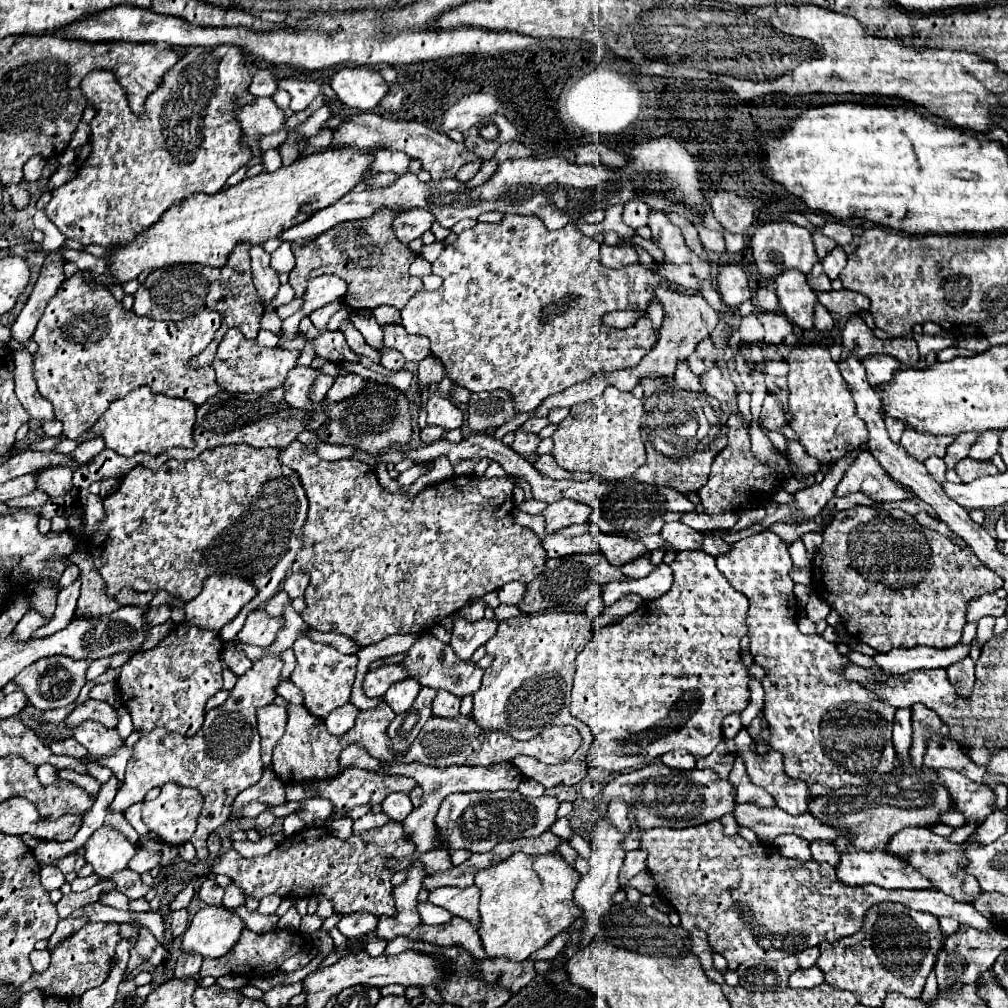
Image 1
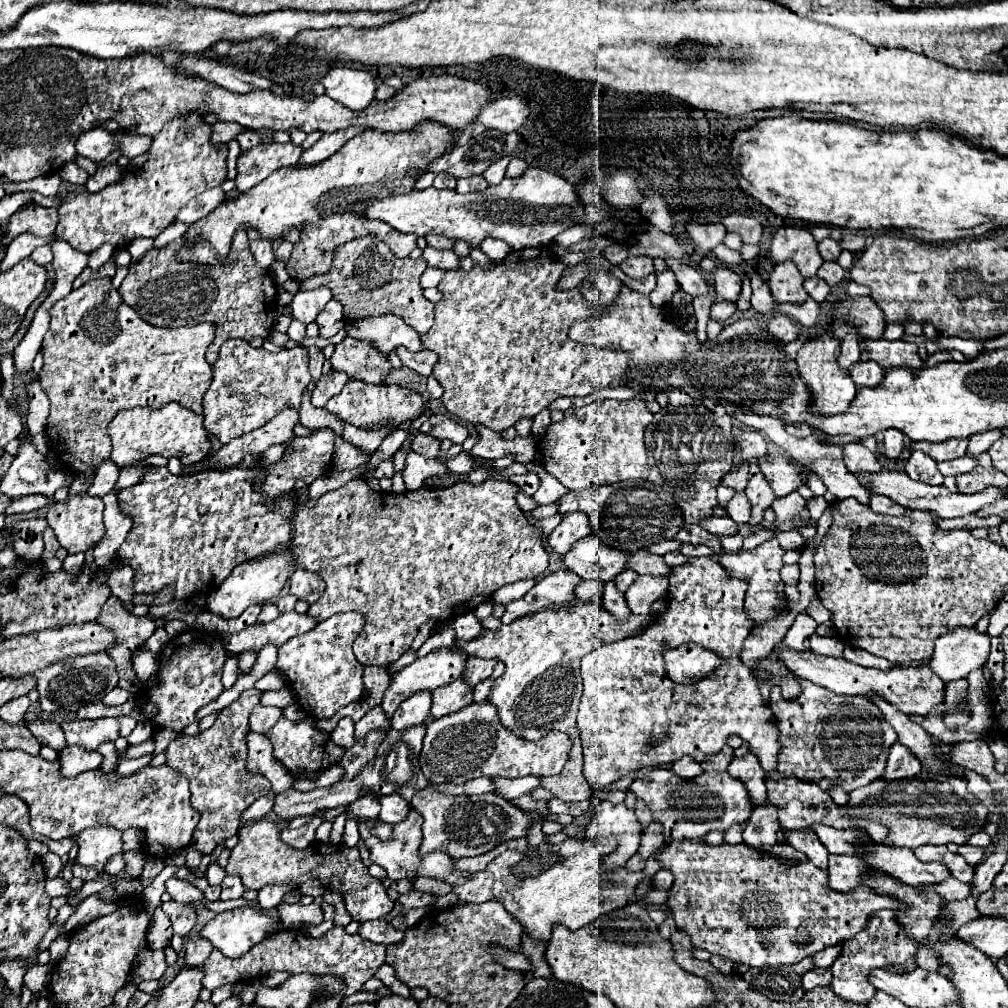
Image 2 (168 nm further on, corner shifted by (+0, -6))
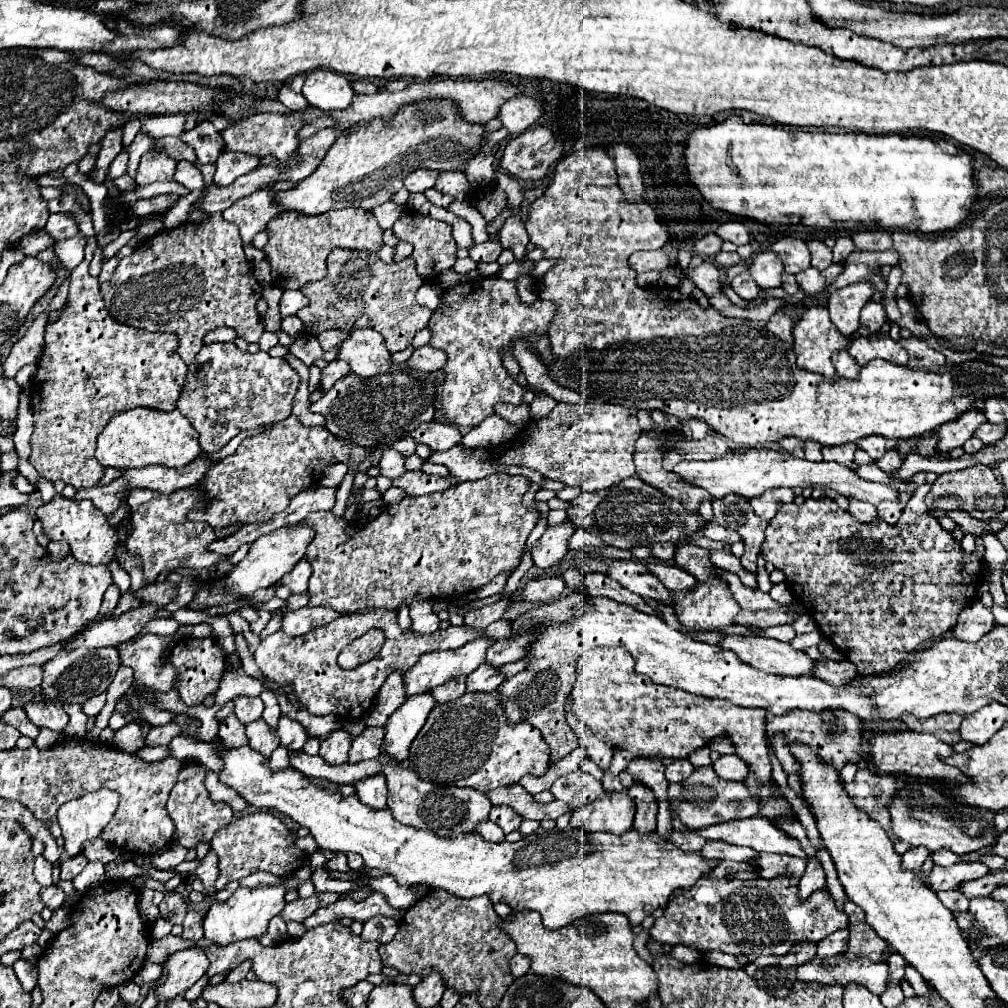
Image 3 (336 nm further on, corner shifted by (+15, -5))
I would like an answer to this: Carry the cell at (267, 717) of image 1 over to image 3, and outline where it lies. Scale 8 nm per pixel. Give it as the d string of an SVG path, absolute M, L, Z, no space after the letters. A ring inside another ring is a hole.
M238 696L234 698L234 704L236 704L236 710L234 710L234 716L242 722L242 724L250 724L258 718L262 718L262 710L264 710L264 704L260 698L248 698L248 696Z

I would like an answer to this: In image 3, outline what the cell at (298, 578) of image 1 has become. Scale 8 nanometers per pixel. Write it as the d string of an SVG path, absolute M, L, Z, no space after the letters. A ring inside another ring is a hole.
M300 560L294 566L294 570L280 580L280 584L290 588L292 594L304 594L308 590L308 578L310 578L310 574L312 574L310 564L306 560Z

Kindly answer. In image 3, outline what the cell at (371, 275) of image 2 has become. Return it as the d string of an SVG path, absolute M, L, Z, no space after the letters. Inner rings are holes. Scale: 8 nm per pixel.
M334 248L326 260L328 272L322 280L302 286L302 292L310 300L296 316L304 322L308 334L320 334L330 328L350 328L358 316L372 318L374 328L384 336L386 348L398 352L410 346L416 332L424 330L432 310L420 306L414 298L424 280L416 272L414 258L386 264L368 250Z

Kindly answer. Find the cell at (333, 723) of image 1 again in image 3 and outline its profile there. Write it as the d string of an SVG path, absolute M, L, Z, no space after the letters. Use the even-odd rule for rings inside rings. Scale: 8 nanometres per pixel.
M334 730L332 734L328 734L326 740L320 742L320 756L328 762L328 764L344 764L348 758L348 750L350 750L352 738L346 730Z

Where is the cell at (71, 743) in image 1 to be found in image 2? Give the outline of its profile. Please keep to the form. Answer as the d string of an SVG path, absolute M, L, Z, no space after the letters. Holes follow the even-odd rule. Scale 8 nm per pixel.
M35 719L35 721L25 721L25 725L31 729L31 733L37 737L41 745L53 747L55 751L61 751L65 747L65 735L57 723Z

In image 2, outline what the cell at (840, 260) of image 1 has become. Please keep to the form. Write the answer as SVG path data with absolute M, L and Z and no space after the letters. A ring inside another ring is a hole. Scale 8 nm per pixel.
M825 261L823 265L821 265L821 269L819 269L819 273L817 273L817 277L821 277L827 285L837 285L837 283L841 283L843 281L843 277L845 277L845 271L839 267L839 263L835 263L835 261Z

